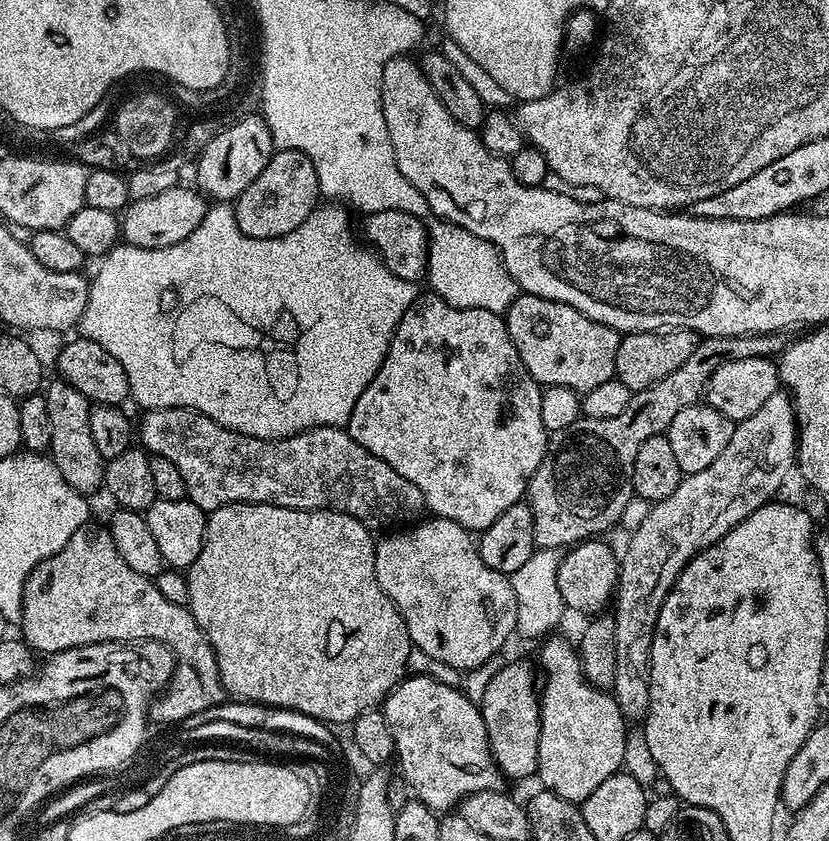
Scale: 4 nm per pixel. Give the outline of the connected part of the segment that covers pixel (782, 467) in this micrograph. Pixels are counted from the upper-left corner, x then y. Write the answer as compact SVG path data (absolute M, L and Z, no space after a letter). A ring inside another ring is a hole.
M778 390L774 394L770 394L770 398L766 398L766 403L758 410L754 410L754 414L750 414L750 418L739 421L733 427L730 434L730 442L726 442L726 450L722 450L722 454L718 454L718 458L714 458L714 462L710 462L710 466L706 466L706 470L698 470L697 472L687 473L681 479L678 490L674 490L674 494L670 494L666 498L655 501L651 505L652 508L640 520L640 525L632 532L632 537L628 540L628 549L625 550L624 556L619 557L620 576L616 579L616 591L614 593L614 643L615 643L615 665L614 665L614 682L611 686L611 693L618 702L618 710L624 715L625 721L636 722L643 721L648 715L648 707L650 706L650 650L652 649L652 639L654 638L654 626L658 622L658 614L662 610L662 602L666 602L668 591L674 586L674 582L678 578L678 574L682 574L682 570L691 560L693 560L703 548L708 548L714 542L718 542L730 530L734 530L734 526L738 526L750 514L754 514L754 510L758 510L763 504L769 503L773 499L772 496L784 484L784 479L788 476L788 471L797 467L796 462L796 446L798 443L798 425L796 422L796 406L793 403L791 395L787 391Z

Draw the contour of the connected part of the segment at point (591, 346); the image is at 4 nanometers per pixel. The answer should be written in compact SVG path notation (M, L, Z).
M517 295L504 316L504 325L514 342L514 350L518 350L518 358L522 358L522 366L530 370L541 386L562 386L585 394L616 375L621 333L609 324L594 322L592 316L566 306L561 300Z

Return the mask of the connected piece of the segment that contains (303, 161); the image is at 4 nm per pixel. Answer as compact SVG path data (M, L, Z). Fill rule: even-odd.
M282 148L273 151L266 166L262 166L262 174L258 174L258 178L254 178L254 182L250 182L250 186L246 186L246 190L242 190L242 194L234 201L238 230L259 240L285 236L306 222L310 213L316 211L320 199L314 162L310 162L310 158L298 150Z

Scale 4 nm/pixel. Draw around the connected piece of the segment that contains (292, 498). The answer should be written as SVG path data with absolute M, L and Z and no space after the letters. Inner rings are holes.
M150 408L143 415L138 420L138 440L144 451L167 458L178 466L186 482L187 499L193 500L205 514L227 504L269 504L350 514L369 530L377 530L407 525L425 511L424 496L418 486L414 486L414 482L406 482L398 470L370 454L370 450L358 446L343 427L311 428L281 440L259 440L238 434L189 408Z

